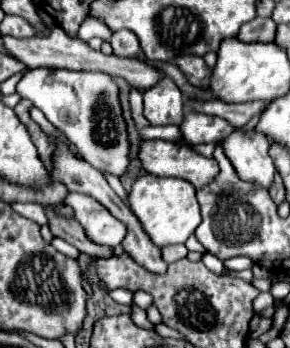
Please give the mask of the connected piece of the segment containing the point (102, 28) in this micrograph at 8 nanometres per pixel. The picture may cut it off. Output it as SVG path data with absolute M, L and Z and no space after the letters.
M94 17L84 19L84 23L78 29L78 39L82 39L82 41L90 41L92 37L100 37L100 39L108 41L110 35L112 35L112 31L104 23L100 23L98 19L94 19Z

